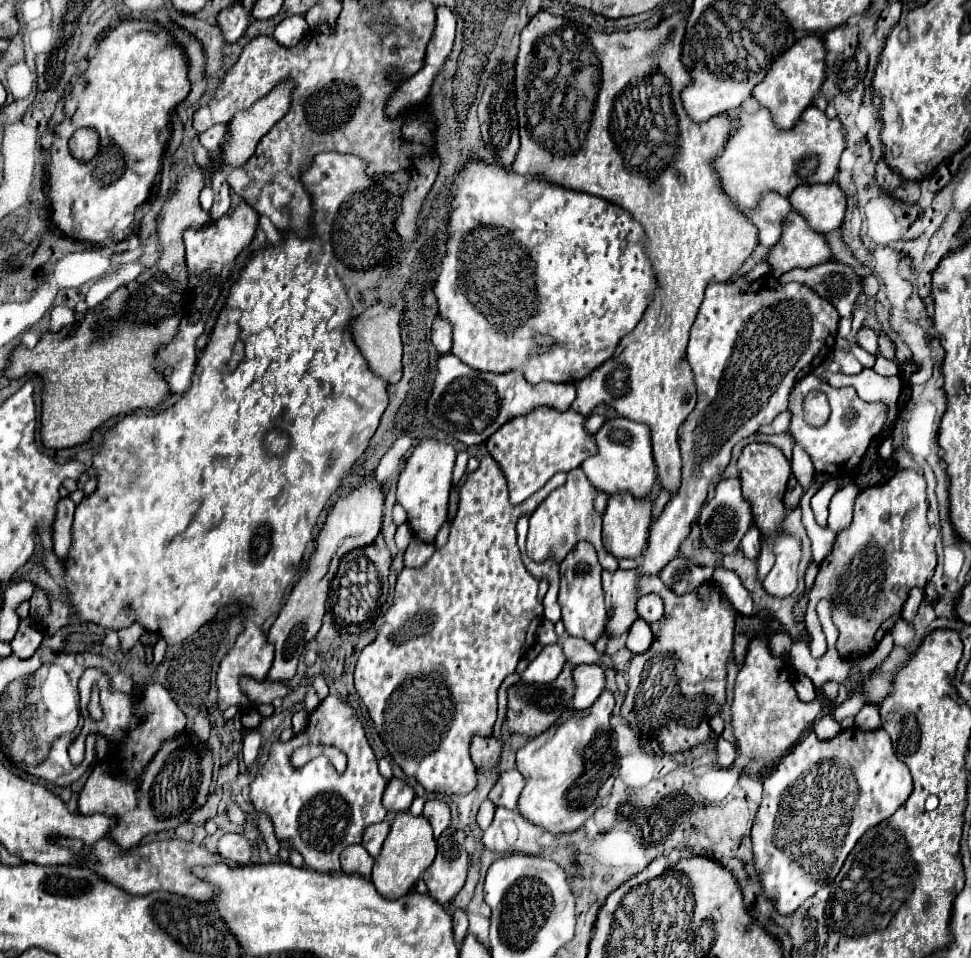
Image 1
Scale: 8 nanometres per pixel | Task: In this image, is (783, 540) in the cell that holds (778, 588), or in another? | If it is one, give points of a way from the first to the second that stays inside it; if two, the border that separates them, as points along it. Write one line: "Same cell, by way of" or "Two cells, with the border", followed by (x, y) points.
Same cell, by way of (785, 563)

